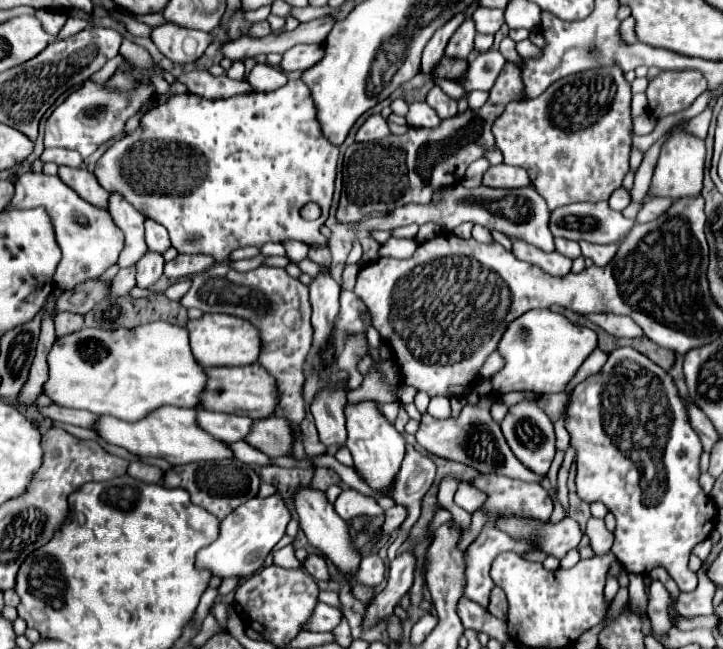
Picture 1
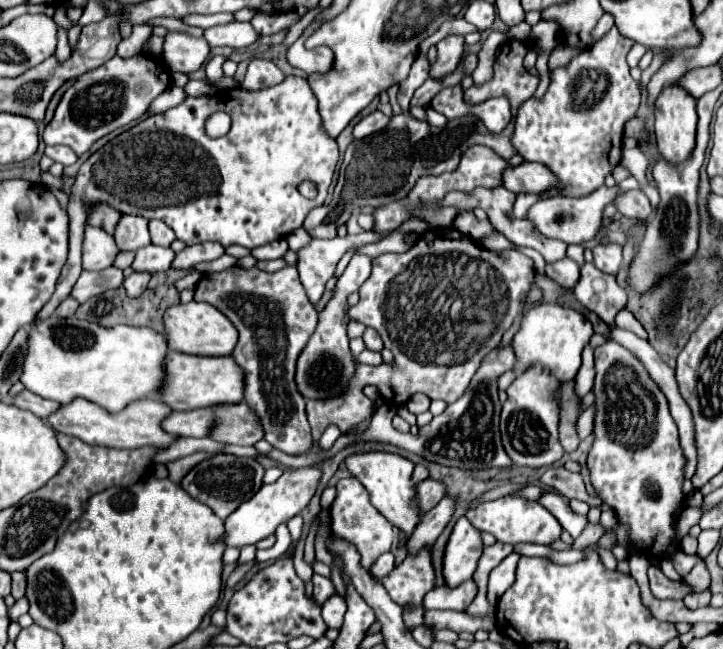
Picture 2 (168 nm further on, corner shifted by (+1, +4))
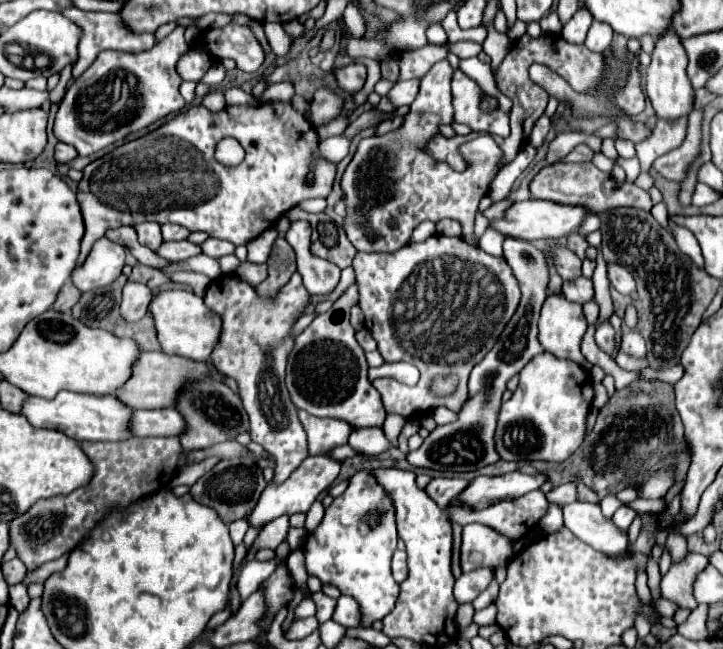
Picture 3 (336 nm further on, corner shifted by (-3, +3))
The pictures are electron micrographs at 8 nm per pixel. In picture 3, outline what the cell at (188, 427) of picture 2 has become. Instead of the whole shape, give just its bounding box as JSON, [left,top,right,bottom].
[132,408,184,436]

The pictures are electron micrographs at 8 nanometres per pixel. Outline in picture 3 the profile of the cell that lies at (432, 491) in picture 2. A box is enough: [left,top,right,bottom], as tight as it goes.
[426,478,468,508]

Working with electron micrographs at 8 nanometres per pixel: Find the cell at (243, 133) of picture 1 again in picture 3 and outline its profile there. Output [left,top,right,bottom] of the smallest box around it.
[76,100,336,266]

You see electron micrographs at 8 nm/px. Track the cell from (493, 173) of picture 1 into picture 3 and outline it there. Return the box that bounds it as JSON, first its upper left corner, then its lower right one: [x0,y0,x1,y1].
[530,162,616,212]

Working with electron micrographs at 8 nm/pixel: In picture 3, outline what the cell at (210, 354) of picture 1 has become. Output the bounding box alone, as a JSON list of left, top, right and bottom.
[150,290,222,360]

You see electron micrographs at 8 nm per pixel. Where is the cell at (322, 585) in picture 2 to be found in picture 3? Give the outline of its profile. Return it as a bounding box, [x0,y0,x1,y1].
[312,590,336,622]

